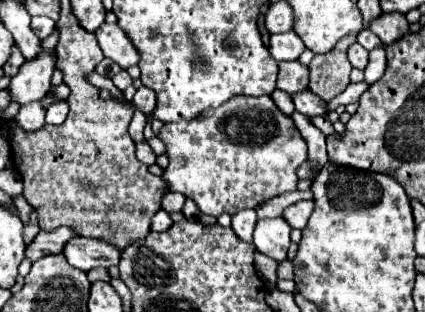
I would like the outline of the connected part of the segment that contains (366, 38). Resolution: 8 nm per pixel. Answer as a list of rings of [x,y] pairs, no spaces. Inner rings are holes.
[[[364,29],[364,31],[360,31],[358,33],[358,43],[364,47],[364,49],[374,49],[374,47],[378,47],[378,45],[382,45],[382,41],[374,35],[374,33],[370,33],[368,29]]]

